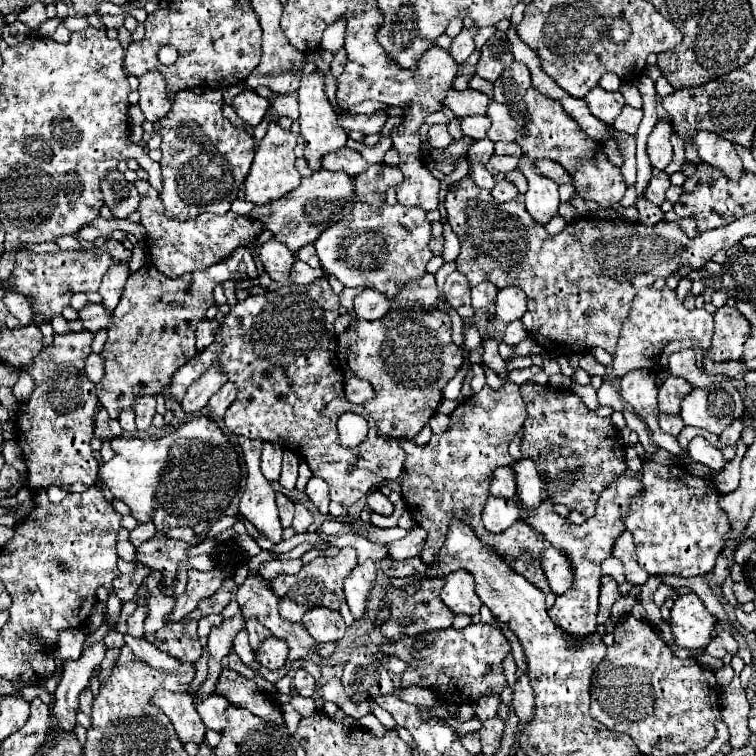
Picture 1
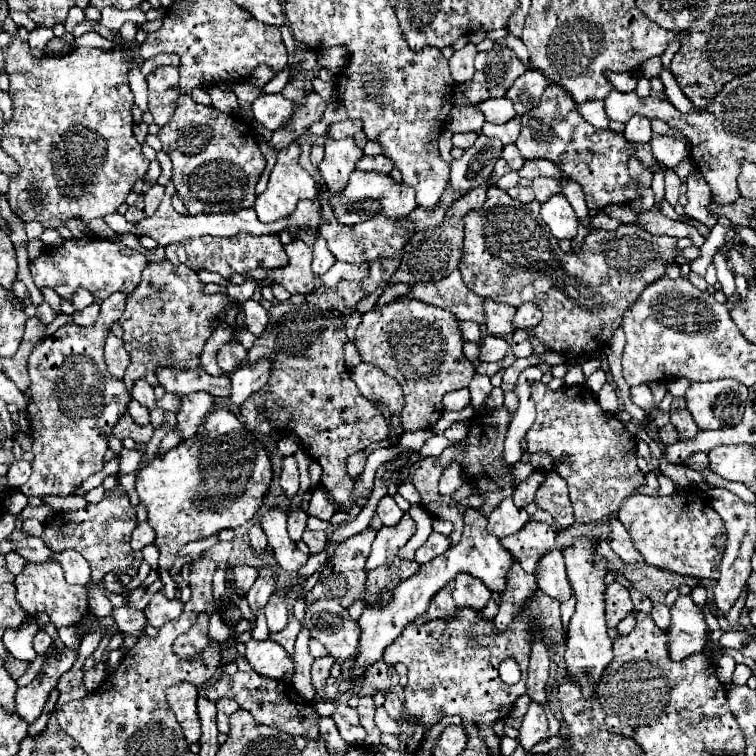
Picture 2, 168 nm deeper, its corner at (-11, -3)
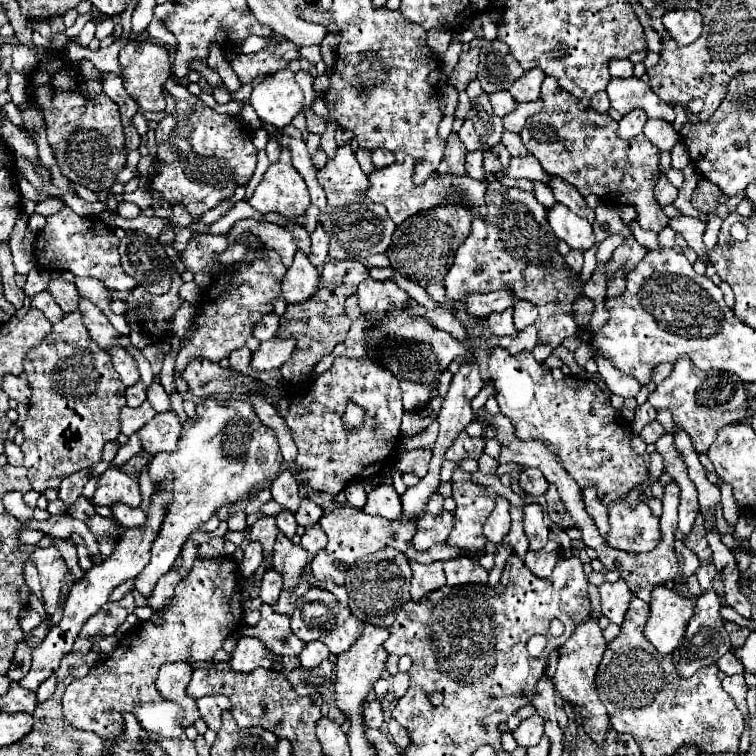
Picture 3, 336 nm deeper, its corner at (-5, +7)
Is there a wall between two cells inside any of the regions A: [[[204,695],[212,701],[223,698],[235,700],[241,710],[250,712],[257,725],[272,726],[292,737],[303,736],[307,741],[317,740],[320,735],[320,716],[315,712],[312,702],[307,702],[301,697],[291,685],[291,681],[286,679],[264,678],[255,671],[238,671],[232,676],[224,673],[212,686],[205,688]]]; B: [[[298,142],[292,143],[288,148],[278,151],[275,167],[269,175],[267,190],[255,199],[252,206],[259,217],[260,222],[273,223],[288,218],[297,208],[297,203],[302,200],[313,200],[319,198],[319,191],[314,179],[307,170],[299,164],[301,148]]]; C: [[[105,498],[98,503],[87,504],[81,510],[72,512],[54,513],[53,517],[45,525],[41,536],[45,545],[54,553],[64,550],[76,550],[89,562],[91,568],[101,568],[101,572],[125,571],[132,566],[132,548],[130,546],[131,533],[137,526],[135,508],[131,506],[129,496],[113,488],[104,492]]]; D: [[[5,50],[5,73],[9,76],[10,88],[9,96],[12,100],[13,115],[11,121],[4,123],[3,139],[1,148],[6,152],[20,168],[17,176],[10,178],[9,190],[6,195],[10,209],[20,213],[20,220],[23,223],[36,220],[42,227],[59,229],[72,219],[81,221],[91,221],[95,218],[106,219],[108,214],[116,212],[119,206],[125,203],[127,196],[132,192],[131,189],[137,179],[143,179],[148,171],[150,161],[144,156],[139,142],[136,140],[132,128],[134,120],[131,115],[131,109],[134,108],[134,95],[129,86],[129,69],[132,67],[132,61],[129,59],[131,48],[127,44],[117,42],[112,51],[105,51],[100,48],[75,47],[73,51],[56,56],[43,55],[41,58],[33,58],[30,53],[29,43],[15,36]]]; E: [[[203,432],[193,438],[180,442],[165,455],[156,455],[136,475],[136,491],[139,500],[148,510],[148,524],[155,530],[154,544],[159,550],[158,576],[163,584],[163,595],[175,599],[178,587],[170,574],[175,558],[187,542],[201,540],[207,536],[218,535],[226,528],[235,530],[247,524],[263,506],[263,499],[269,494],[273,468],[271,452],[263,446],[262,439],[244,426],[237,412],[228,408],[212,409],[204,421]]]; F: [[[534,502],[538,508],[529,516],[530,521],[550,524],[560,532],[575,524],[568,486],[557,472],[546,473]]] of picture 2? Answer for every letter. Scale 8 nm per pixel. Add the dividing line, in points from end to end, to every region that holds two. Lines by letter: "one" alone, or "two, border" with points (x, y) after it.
A: one
B: one
C: one
D: one
E: one
F: two, border (538, 508), (540, 507), (545, 510), (559, 525), (565, 528)

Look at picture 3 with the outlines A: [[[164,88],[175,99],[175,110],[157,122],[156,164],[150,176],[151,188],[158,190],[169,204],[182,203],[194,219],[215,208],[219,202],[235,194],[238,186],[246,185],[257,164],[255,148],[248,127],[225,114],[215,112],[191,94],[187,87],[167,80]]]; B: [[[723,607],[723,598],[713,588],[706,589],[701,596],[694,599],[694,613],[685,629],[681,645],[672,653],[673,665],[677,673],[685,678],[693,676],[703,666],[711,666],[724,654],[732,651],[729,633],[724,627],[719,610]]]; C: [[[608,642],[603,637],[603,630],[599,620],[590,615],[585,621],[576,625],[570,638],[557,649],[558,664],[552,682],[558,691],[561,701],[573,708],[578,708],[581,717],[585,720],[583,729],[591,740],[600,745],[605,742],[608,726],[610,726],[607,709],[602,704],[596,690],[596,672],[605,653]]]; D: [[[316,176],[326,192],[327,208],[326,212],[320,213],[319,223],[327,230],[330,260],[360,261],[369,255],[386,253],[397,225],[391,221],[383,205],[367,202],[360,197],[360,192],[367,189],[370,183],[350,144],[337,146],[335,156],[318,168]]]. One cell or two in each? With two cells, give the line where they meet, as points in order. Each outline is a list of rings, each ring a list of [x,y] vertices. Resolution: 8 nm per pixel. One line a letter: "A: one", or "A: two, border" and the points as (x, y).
A: one
B: one
C: one
D: one

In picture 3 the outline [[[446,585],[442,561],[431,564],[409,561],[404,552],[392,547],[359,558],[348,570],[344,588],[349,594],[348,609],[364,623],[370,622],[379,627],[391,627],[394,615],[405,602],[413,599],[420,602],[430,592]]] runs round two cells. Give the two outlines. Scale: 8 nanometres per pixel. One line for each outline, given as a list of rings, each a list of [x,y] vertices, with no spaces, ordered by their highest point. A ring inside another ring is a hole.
[[[392,547],[359,558],[348,570],[344,588],[349,594],[348,609],[364,623],[379,627],[391,627],[394,615],[405,602],[412,599],[410,594],[412,570],[404,552]]]
[[[410,561],[410,565],[412,570],[410,594],[413,601],[420,602],[430,592],[446,585],[442,561],[435,561],[431,564]]]

